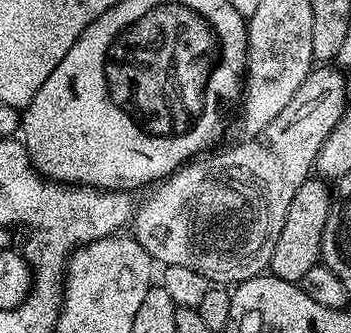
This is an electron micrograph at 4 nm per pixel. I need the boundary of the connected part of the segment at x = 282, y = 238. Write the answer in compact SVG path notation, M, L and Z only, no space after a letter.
M310 176L298 188L294 200L290 200L290 212L286 212L286 224L278 235L278 244L274 244L274 256L270 256L270 270L275 277L297 284L321 261L320 245L326 228L326 220L332 211L333 195L327 181Z

